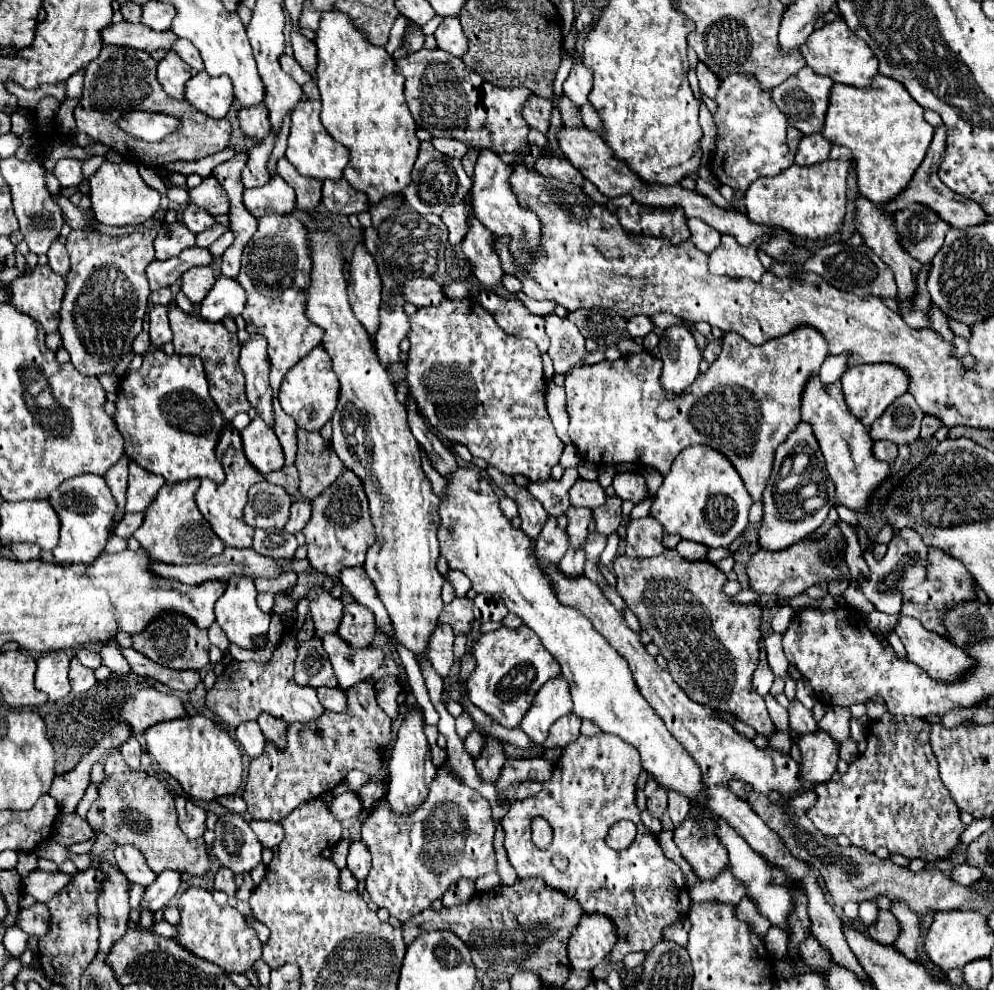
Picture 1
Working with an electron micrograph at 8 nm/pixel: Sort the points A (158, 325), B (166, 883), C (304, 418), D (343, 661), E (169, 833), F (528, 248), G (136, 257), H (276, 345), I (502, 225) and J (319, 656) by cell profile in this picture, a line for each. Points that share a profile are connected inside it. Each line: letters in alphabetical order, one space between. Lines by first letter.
A
B
C
D
E
F I
G
H
J

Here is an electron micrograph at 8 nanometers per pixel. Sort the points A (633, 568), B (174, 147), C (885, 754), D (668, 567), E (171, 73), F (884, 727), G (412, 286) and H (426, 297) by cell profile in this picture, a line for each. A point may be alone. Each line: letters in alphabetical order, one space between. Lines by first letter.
A D
B
C F
E
G H

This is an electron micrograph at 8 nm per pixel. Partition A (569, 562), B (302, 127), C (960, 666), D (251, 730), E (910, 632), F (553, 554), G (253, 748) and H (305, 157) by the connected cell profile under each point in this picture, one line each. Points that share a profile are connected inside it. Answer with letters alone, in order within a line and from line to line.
A
B H
C E
D G
F

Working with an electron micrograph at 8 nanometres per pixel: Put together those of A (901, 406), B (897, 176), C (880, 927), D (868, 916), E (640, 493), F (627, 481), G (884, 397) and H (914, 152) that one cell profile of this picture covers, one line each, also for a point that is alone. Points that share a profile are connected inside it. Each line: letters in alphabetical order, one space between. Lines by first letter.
A
B H
C
D
E F
G

